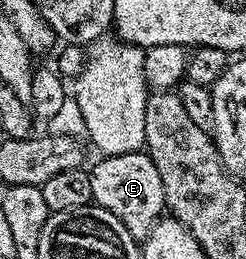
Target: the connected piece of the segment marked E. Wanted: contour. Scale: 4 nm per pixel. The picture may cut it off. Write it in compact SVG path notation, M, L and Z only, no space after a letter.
M145 152L99 157L94 167L89 167L92 184L93 205L104 208L132 232L138 243L143 243L152 232L152 228L163 217L166 210L164 183L160 181L160 172L152 164L150 155Z

